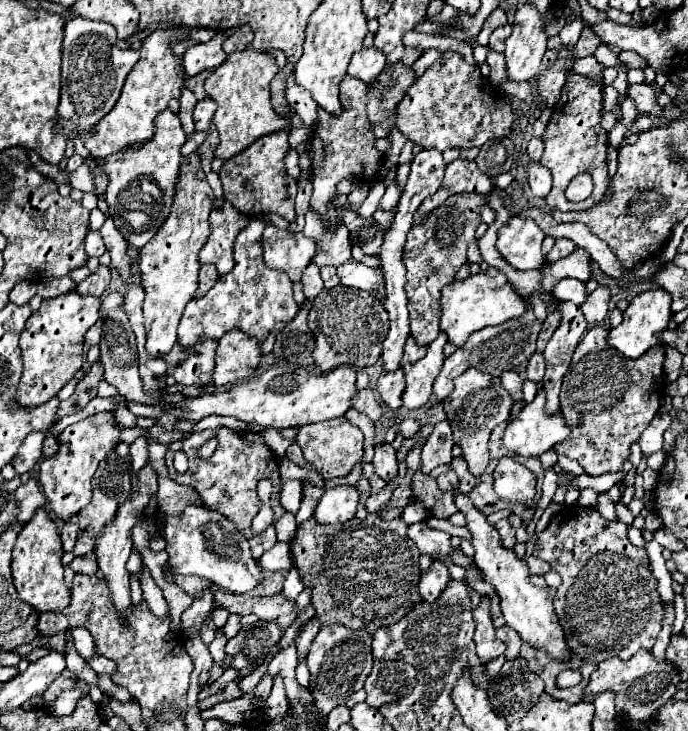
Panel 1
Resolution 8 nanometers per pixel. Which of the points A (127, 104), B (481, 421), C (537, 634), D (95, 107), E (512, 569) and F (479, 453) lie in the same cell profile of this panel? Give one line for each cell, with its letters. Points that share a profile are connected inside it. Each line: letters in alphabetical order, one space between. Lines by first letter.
A
B F
C E
D

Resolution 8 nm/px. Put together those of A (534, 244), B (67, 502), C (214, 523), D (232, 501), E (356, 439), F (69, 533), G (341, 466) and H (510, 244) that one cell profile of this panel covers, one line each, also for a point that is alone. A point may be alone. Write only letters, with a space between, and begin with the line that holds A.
A H
B
C
D
E G
F

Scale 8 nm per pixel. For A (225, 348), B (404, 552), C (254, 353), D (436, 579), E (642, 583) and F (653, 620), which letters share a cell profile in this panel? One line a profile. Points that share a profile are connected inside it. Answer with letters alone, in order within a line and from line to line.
A C
B
D
E F

